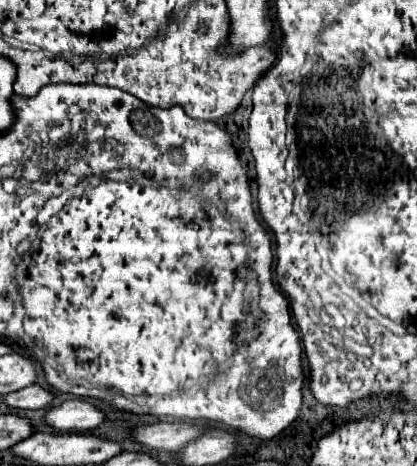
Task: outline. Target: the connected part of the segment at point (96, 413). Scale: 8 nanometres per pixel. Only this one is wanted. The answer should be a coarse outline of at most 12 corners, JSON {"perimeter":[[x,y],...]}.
{"perimeter":[[69,399],[47,411],[59,431],[91,431],[107,413],[85,399]]}

